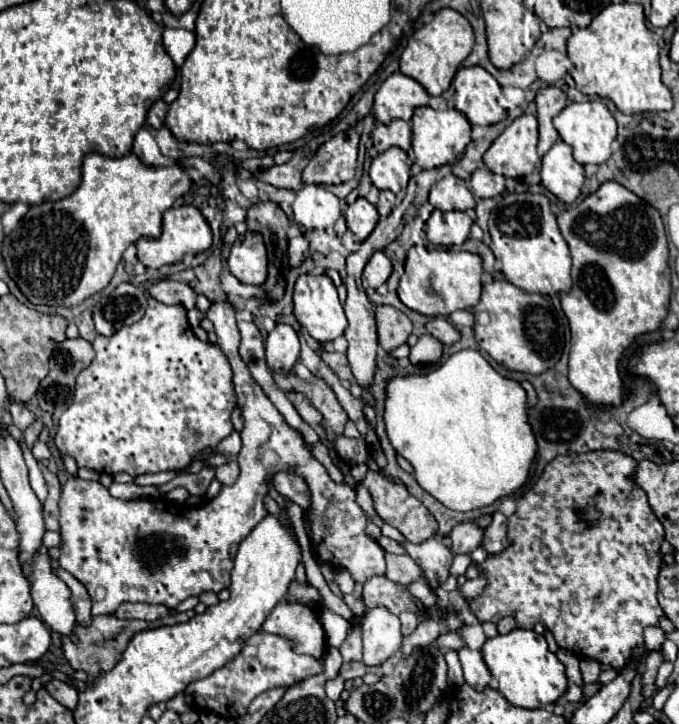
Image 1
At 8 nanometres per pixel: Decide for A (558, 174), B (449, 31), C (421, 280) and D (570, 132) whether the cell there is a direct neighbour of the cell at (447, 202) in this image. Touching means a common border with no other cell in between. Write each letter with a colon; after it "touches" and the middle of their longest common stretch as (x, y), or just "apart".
A: apart
B: apart
C: apart
D: apart

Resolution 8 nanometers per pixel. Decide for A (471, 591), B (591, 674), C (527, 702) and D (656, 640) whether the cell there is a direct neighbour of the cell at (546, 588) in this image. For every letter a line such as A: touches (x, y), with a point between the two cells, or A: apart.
A: touches (483, 589)
B: touches (591, 658)
C: touches (523, 628)
D: touches (643, 634)

